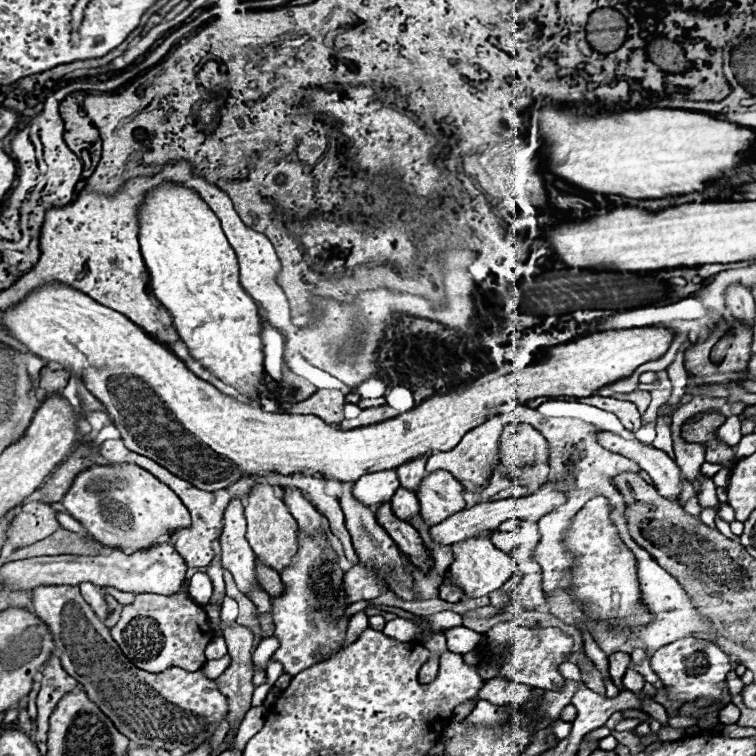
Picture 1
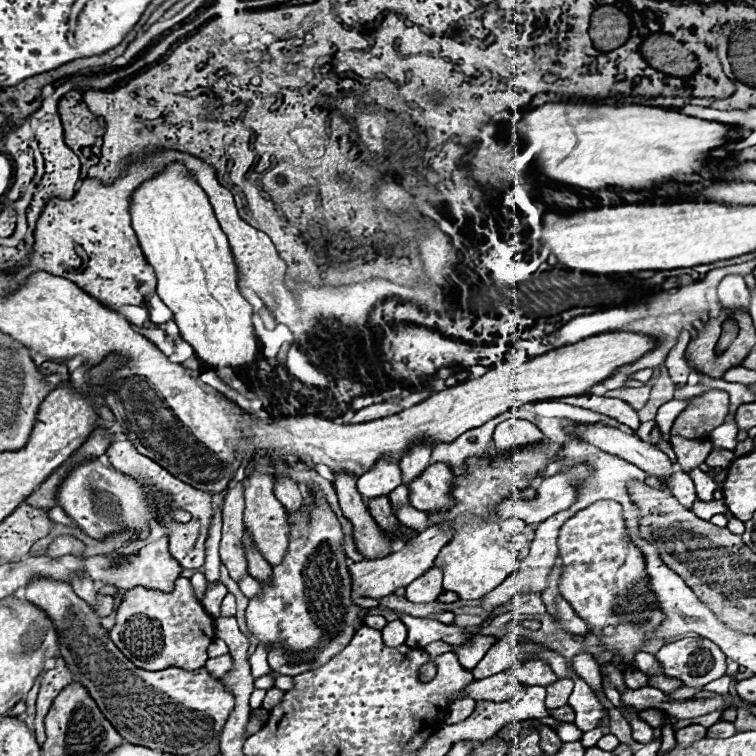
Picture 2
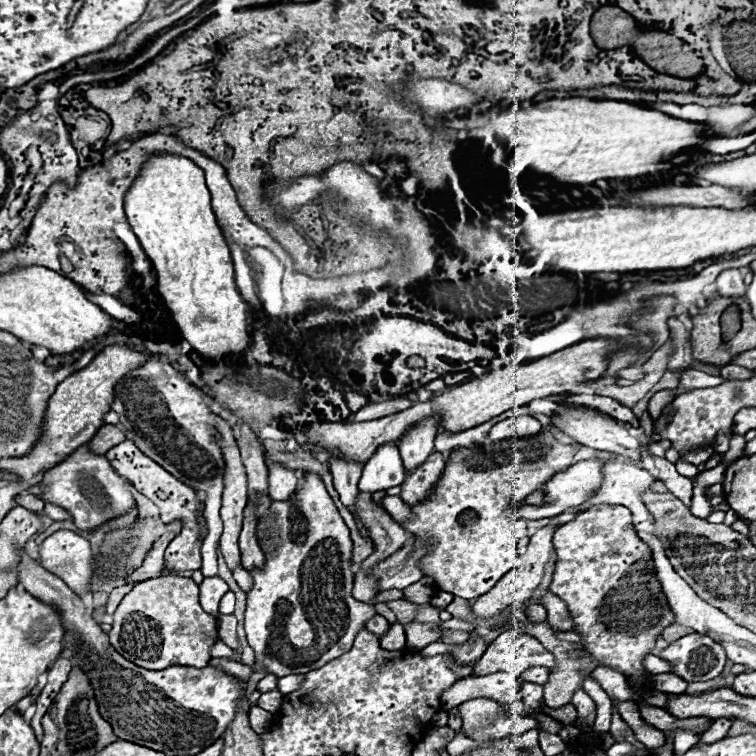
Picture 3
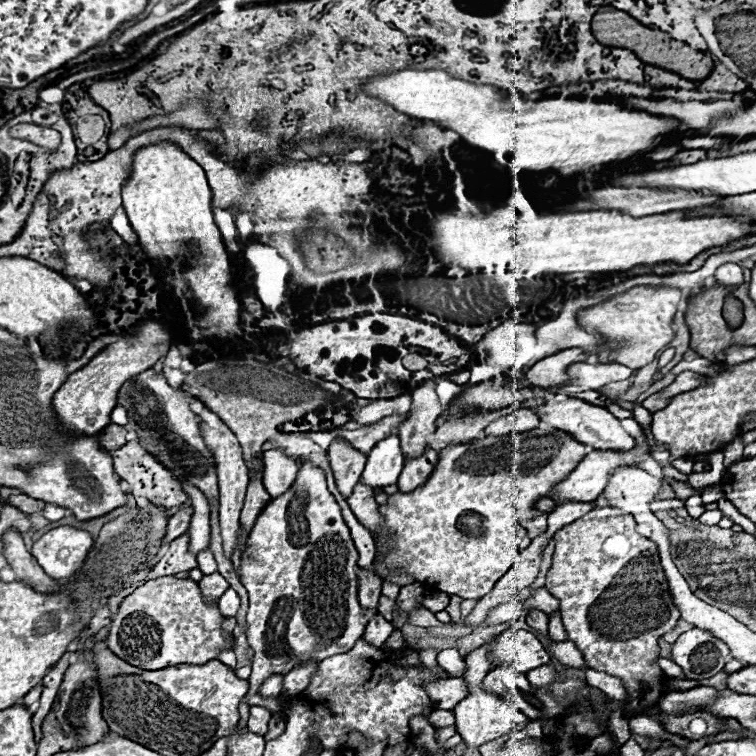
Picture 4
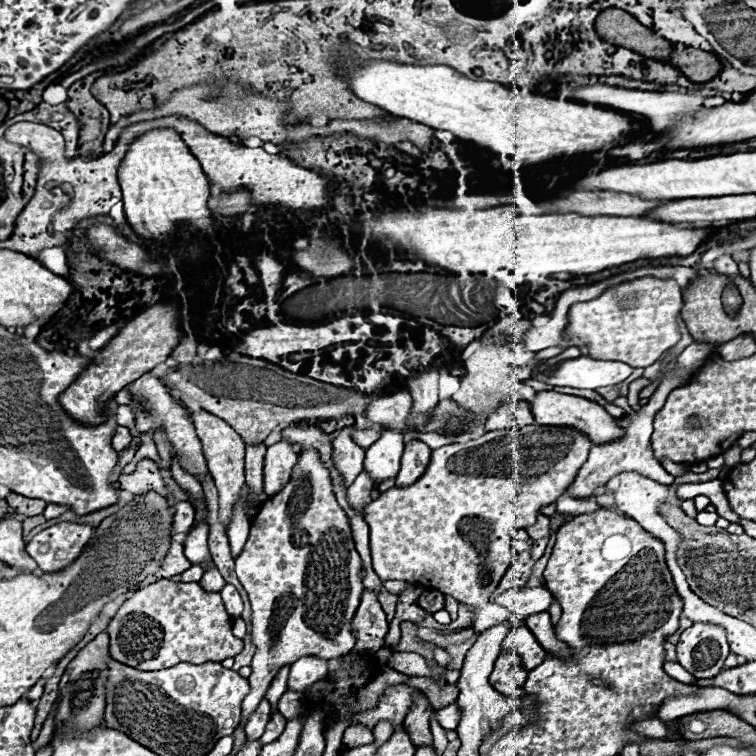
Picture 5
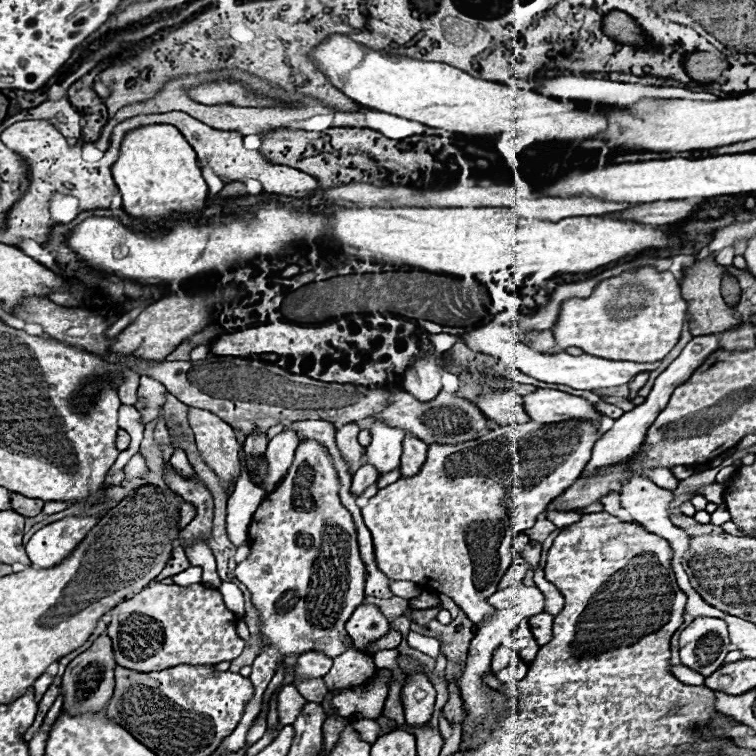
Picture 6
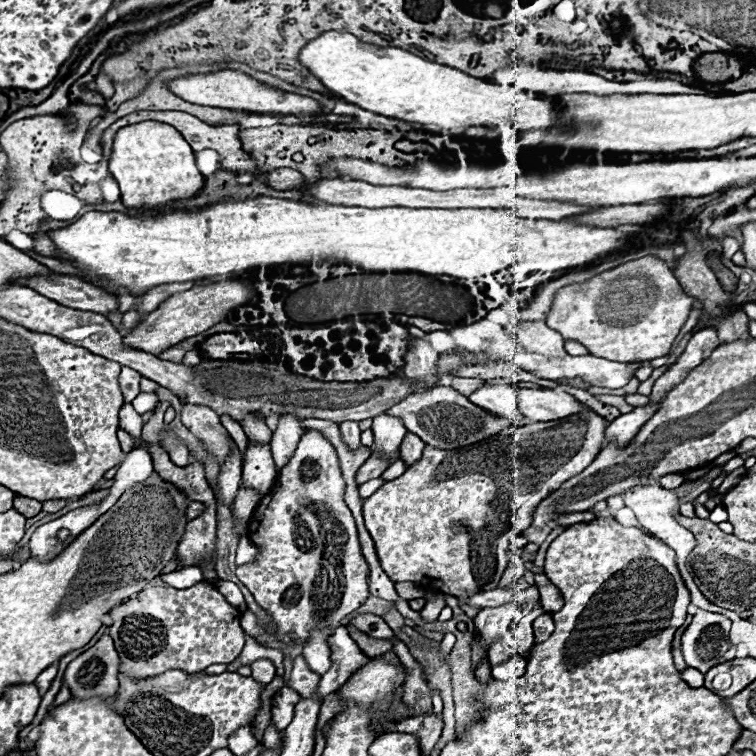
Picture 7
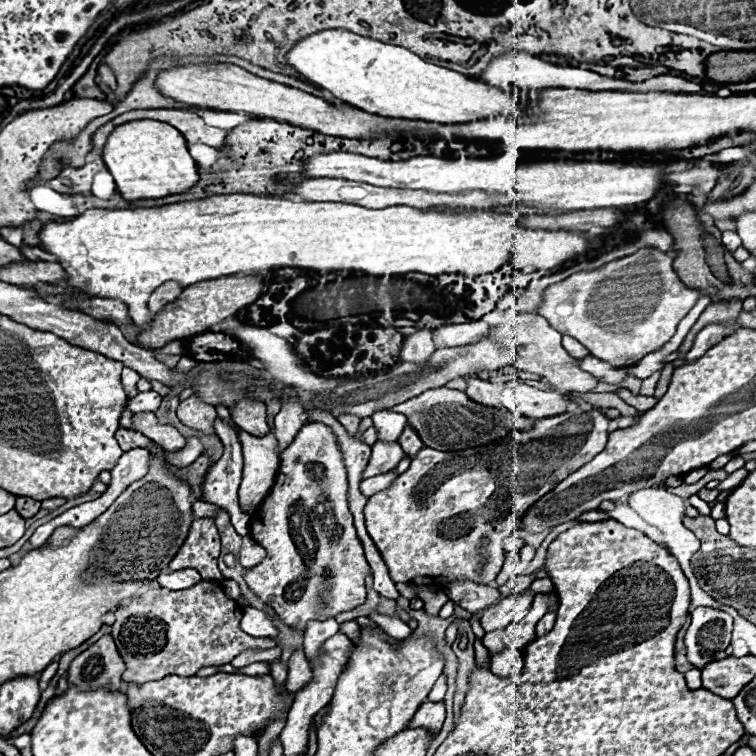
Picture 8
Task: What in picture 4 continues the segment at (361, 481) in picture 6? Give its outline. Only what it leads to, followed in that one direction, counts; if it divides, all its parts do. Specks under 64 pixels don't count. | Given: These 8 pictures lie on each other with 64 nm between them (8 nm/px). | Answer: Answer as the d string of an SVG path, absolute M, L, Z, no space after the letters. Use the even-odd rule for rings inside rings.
M358 482L348 498L348 504L356 518L374 532L378 522L382 522L382 516L378 514L378 504L374 500L374 490L362 482Z

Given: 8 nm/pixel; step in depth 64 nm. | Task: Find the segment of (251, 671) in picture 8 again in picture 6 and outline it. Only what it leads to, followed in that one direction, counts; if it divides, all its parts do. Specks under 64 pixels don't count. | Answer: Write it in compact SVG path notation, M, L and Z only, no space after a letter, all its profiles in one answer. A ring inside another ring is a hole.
M302 440L280 486L262 500L252 516L248 528L252 552L244 562L238 562L234 574L250 590L260 612L260 634L266 648L252 664L254 698L218 752L240 752L248 746L246 734L260 714L262 694L284 656L322 650L334 658L346 650L342 644L344 624L366 598L366 566L358 552L354 520L342 506L338 490L340 480L328 450L316 440Z

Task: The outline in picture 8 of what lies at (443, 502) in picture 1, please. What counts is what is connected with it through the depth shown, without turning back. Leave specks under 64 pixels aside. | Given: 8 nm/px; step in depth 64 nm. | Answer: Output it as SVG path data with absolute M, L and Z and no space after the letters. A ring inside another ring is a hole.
M406 426L402 432L404 432L404 434L400 434L398 444L404 448L406 456L414 458L414 456L418 454L418 450L420 450L424 444L422 444L422 440L418 438L418 434L416 434L416 430L414 430L412 426Z

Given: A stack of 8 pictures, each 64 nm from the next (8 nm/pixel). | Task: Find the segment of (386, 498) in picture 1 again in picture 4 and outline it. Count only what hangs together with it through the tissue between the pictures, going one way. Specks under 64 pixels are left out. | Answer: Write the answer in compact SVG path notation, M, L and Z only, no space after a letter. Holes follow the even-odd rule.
M396 434L388 436L370 450L366 468L362 472L362 482L372 488L396 484L402 466L404 466L404 454L400 450L400 438Z

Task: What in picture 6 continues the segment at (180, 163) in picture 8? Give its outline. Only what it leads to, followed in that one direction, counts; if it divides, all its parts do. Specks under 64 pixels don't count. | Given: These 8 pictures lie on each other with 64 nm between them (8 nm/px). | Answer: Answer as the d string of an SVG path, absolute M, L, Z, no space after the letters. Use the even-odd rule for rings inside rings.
M148 124L142 128L128 130L122 144L118 160L112 164L112 176L116 186L122 192L122 208L138 220L144 220L146 226L156 226L170 218L172 214L196 214L204 210L204 200L208 194L208 184L202 178L196 152L186 142L186 138L170 124Z

